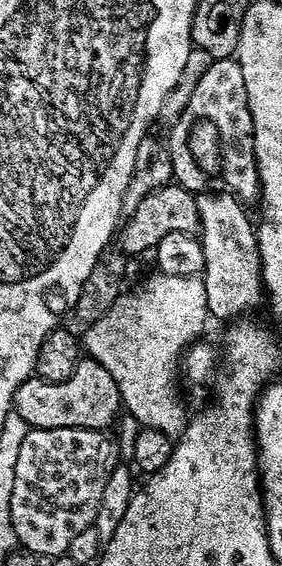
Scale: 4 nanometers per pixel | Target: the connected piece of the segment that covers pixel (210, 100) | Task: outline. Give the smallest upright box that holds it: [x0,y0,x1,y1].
[183,57,259,203]

